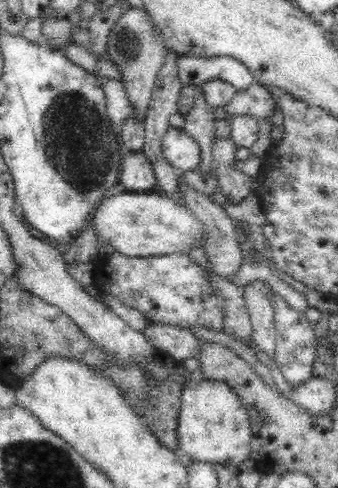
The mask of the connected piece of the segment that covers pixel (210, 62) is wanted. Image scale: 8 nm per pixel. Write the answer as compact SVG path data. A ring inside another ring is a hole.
M179 54L175 59L181 84L201 86L207 81L219 79L229 83L237 92L245 91L254 78L245 64L229 56L198 57L193 54Z

